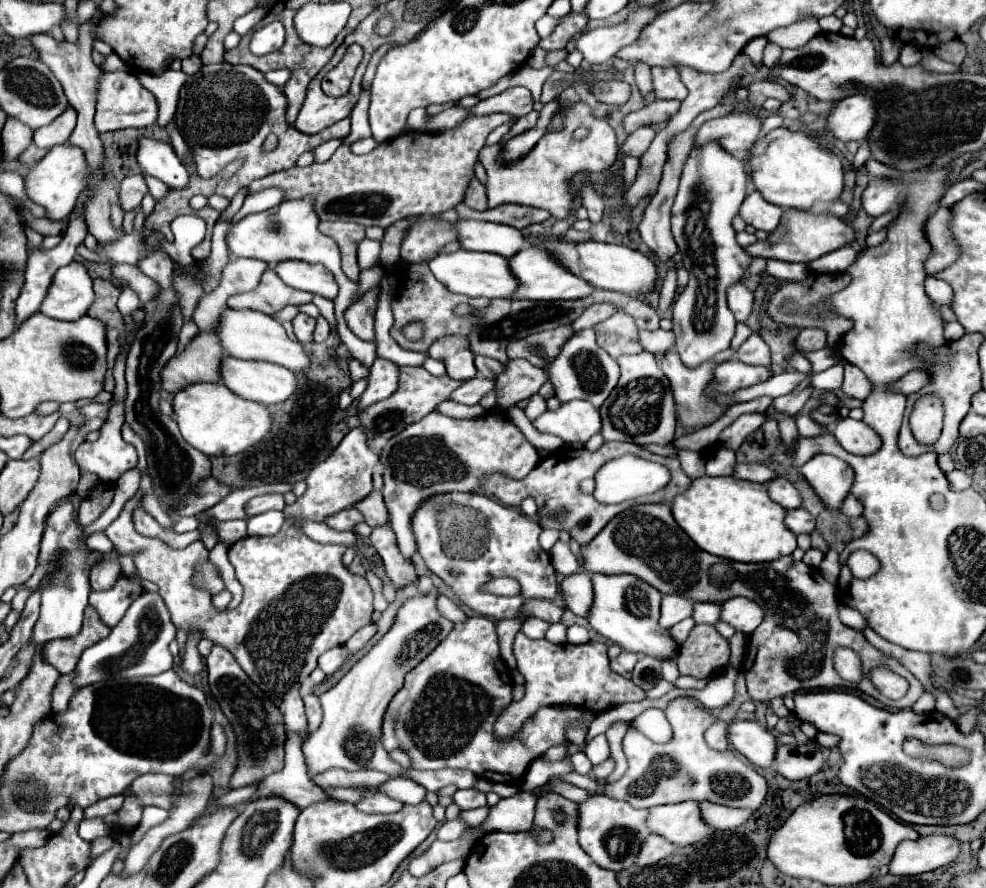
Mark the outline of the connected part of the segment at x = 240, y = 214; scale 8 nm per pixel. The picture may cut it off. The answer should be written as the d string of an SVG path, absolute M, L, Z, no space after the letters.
M270 186L270 188L264 188L264 190L258 190L254 194L248 194L246 200L244 200L244 206L234 214L232 220L238 220L238 218L244 218L244 214L250 214L250 212L260 212L260 210L270 210L274 208L276 204L284 202L286 194L282 188L278 186Z

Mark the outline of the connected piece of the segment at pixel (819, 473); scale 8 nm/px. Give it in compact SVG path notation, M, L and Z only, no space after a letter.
M830 454L814 456L800 468L800 472L830 510L840 510L854 484L854 470L844 460Z

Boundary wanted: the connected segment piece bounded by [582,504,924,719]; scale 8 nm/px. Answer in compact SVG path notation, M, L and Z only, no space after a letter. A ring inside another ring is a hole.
M638 504L620 512L586 548L582 548L582 556L588 572L632 574L664 594L690 594L690 598L696 602L716 604L728 600L728 596L746 596L758 602L758 606L764 610L764 622L750 634L742 670L750 698L770 702L772 710L780 718L787 719L790 713L782 704L784 694L794 694L800 690L828 690L838 686L858 688L864 694L880 700L886 708L894 710L912 708L912 704L924 694L922 682L916 680L902 664L870 646L862 632L840 622L836 612L836 588L830 582L824 582L816 568L810 568L804 562L794 562L792 556L758 564L742 564L712 556L700 550L686 536L686 532L672 518L668 504ZM836 648L850 648L860 656L864 674L860 682L846 682L836 672ZM876 664L886 664L892 672L910 682L908 694L902 700L888 700L872 686L866 674Z

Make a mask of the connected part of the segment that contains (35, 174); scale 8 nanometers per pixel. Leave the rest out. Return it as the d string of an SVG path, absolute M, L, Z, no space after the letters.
M60 144L54 146L26 176L24 176L24 188L28 200L42 206L46 210L46 218L50 220L62 220L72 212L72 206L76 204L76 194L84 190L86 182L86 160L84 152L76 146Z

